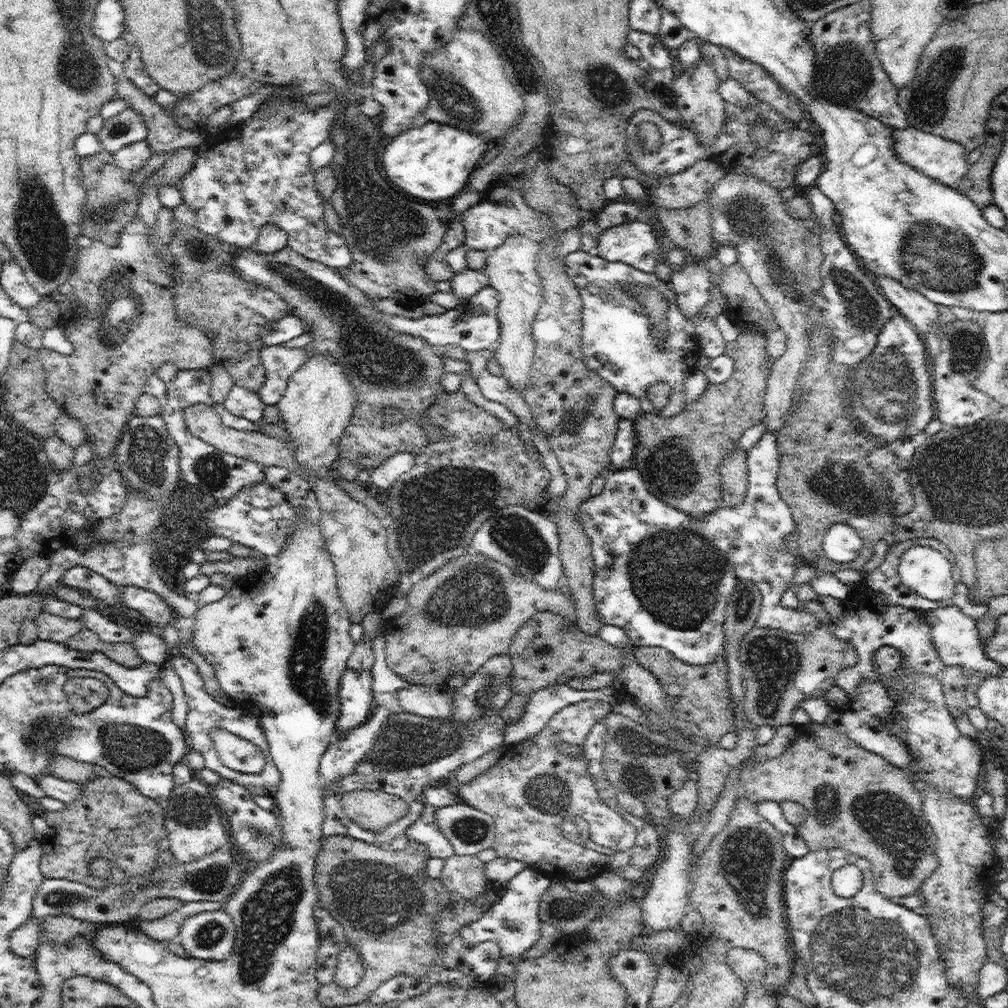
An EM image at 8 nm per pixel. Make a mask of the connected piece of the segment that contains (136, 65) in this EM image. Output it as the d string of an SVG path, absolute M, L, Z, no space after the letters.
M124 26L122 31L122 38L129 44L129 57L123 62L123 73L122 75L131 80L140 90L144 91L152 99L158 92L160 92L160 86L158 83L148 74L145 69L145 64L140 58L140 48L136 46L134 40L131 38L130 31L127 26Z

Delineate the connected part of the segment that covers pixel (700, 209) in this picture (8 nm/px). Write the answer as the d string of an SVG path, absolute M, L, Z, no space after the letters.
M710 196L687 210L658 207L658 216L667 236L680 243L689 262L704 261L714 254L711 233Z

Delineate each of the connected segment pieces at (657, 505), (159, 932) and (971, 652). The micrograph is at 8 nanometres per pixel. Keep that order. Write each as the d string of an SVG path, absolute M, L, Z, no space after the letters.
M777 432L764 433L747 454L749 481L744 500L738 506L721 506L700 520L650 494L644 478L633 465L608 473L607 483L600 494L585 500L576 517L591 538L595 574L593 593L597 612L604 623L622 628L636 647L664 648L690 666L712 664L720 658L726 659L724 623L728 597L740 581L751 580L762 595L758 628L812 632L819 627L821 622L816 615L780 603L782 595L790 588L798 561L784 545L784 537L795 531L796 524L777 489L781 462L776 436Z
M202 901L186 902L180 907L180 910L171 912L166 917L154 921L137 922L138 930L153 940L164 943L177 941L181 924L196 913L207 911L209 903L209 901L206 903Z
M950 605L935 608L929 611L919 611L923 619L930 625L930 634L934 648L938 651L940 661L945 667L958 665L963 670L964 676L972 678L977 676L980 683L987 680L989 676L1000 676L1003 667L988 660L984 656L984 646L981 644L980 633L978 632L976 621L966 616L958 605Z

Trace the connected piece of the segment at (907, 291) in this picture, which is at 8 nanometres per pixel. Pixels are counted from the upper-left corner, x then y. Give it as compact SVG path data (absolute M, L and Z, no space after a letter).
M880 275L874 279L884 298L894 306L895 312L911 322L925 341L928 328L938 320L937 304L893 278Z

